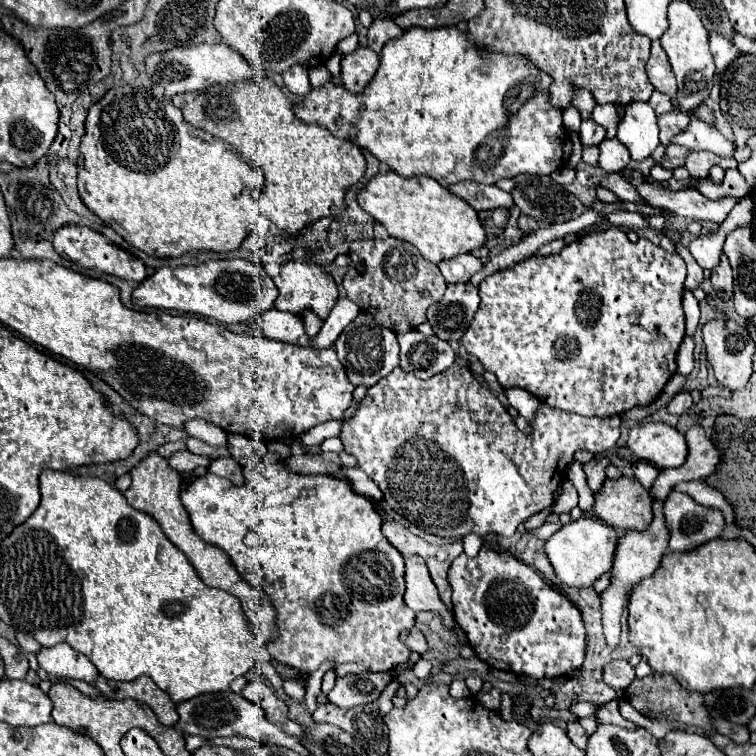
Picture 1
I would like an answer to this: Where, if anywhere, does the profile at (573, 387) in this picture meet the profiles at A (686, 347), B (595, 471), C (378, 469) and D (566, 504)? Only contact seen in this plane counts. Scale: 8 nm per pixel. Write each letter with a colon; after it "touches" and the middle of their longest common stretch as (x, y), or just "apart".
A: touches (676, 353)
B: apart
C: touches (579, 413)
D: apart

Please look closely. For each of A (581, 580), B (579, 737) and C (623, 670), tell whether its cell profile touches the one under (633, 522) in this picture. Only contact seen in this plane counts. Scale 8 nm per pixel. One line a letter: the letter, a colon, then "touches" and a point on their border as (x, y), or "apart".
A: touches (605, 523)
B: apart
C: apart

